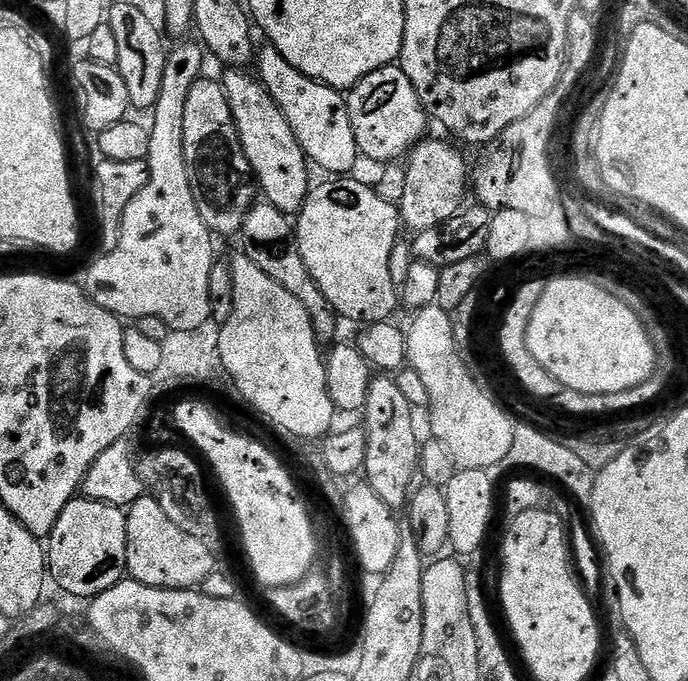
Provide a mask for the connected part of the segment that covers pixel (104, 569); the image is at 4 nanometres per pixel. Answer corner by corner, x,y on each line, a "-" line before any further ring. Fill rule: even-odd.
83,498
72,499
66,510
62,510
52,535
47,537
46,559
51,579
56,579
57,586
72,596
95,598
110,590
125,579
128,571
128,518
125,509

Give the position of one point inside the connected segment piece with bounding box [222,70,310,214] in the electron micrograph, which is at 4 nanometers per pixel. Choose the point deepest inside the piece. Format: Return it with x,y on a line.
277,159

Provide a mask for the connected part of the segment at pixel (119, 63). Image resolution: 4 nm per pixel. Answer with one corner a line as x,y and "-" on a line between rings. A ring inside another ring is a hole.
113,3
106,13
106,22
114,30
118,42
118,58
114,65
122,82
126,82
128,103
133,109
155,109
158,92
162,90
162,72
166,70
169,49
164,48
165,33
136,4

